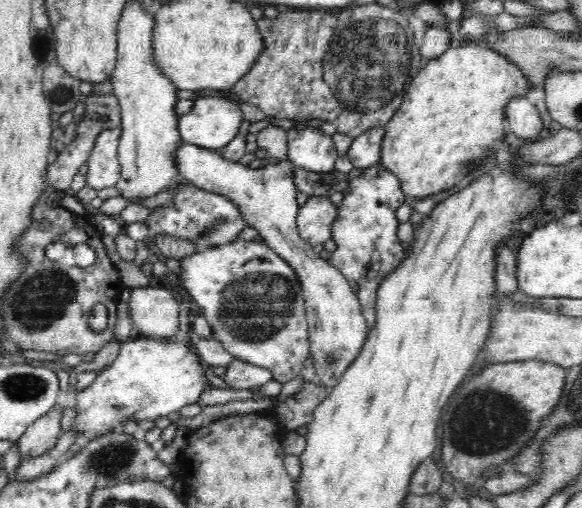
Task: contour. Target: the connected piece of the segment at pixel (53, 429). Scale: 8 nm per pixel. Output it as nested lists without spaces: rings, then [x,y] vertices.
[[[57,404],[48,414],[42,415],[36,422],[33,422],[17,439],[21,460],[43,455],[45,450],[54,446],[62,432],[63,409]]]

